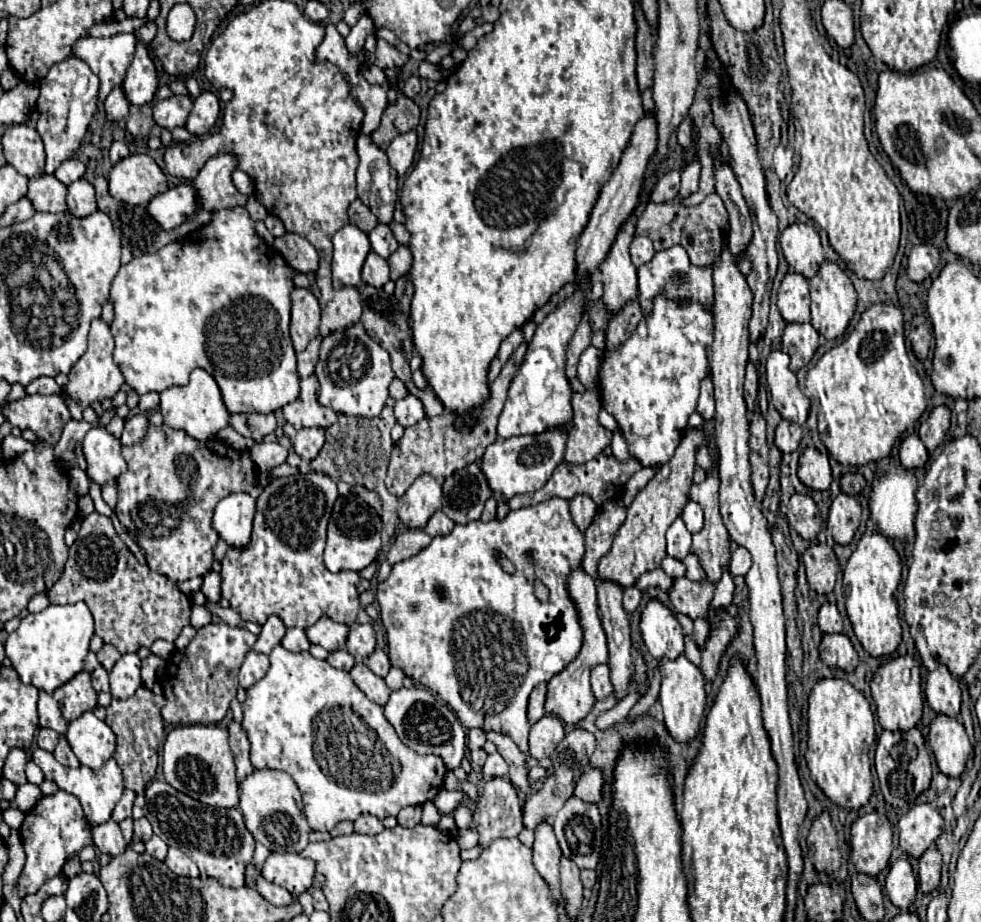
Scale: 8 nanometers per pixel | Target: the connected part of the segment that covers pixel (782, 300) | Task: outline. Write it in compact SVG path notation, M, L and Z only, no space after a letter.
M789 272L779 288L777 294L777 308L785 322L809 322L809 288L807 278L801 274Z

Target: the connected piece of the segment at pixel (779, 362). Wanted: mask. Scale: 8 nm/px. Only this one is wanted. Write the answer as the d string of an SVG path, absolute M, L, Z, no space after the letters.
M781 350L771 352L767 358L767 384L777 412L795 424L805 424L811 402L799 390L797 376L789 370L789 356Z

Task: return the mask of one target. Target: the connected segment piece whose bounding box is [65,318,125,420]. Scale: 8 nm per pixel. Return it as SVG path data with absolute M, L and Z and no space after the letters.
M97 318L91 322L91 330L89 330L89 346L87 352L77 360L77 364L71 368L69 372L69 382L65 386L65 394L69 396L71 404L71 416L73 420L81 420L81 412L91 406L93 402L101 402L105 398L113 398L119 388L123 386L125 378L121 374L121 370L117 368L117 364L113 362L113 334L109 330L109 326Z

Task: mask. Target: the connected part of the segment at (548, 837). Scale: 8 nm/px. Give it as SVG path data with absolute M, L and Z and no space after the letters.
M541 820L535 828L533 864L539 870L539 874L547 880L547 884L551 886L551 894L557 900L557 904L563 906L563 896L559 888L559 858L561 858L561 848L557 844L553 826Z

